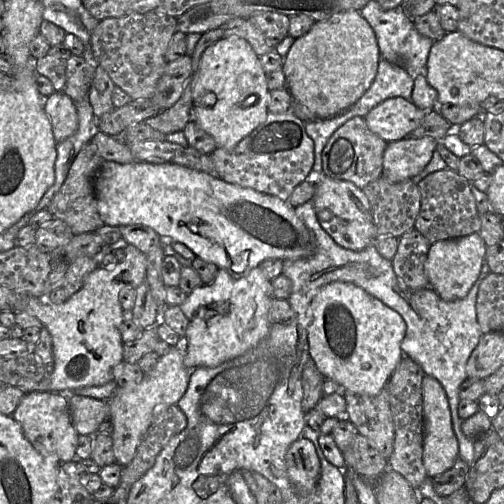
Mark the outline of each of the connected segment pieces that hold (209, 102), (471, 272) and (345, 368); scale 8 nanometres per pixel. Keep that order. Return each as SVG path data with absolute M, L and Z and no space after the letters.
M236 36L221 38L201 56L197 79L192 85L192 120L214 138L217 147L232 149L269 114L266 78L260 57L246 40Z
M478 233L431 243L424 264L429 288L433 289L442 300L447 302L464 298L478 280L486 251L487 246Z
M346 282L321 288L312 302L312 313L307 339L311 361L318 371L344 390L379 394L403 358L401 343L407 329L403 317L361 287Z

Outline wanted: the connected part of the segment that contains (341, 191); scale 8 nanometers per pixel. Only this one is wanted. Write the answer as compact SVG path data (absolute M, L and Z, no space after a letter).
M322 176L312 199L321 227L341 247L360 251L374 244L376 230L371 206L364 190L349 181Z

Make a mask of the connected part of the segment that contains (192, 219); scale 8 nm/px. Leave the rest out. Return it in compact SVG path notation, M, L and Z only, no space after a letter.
M104 161L99 168L93 182L95 195L97 199L97 209L104 225L122 226L122 225L143 225L153 229L160 237L169 237L171 241L180 242L190 248L196 257L215 264L219 269L227 270L235 279L246 277L252 269L260 266L267 259L296 260L310 257L315 253L315 238L310 229L296 215L295 208L290 206L287 201L280 198L260 193L251 188L241 187L236 184L228 183L219 177L199 172L191 168L172 163L116 163Z

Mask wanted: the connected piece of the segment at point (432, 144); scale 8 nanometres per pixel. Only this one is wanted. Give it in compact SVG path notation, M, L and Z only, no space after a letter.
M412 136L389 142L383 155L382 177L401 182L420 173L436 151L438 140Z

